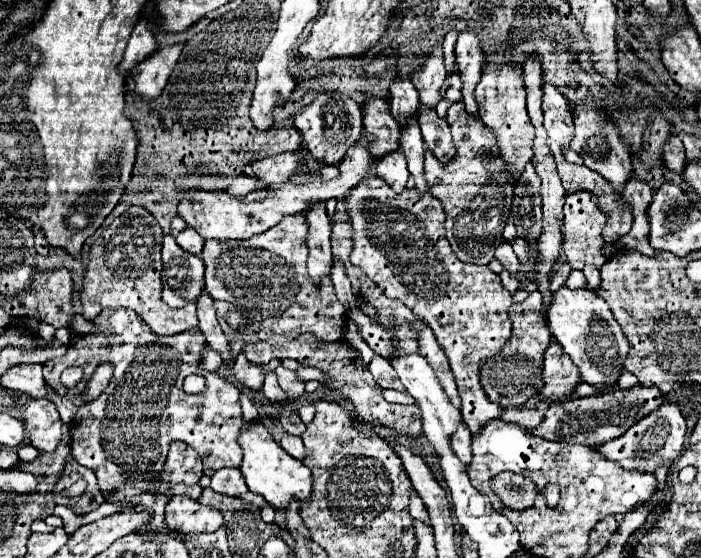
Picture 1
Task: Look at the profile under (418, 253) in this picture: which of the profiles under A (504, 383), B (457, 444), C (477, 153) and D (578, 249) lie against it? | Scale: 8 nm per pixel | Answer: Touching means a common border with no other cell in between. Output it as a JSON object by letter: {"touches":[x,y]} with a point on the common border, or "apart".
{"A":{"touches":[495,357]},"B":{"touches":[467,426]},"C":{"touches":[447,237]},"D":"apart"}

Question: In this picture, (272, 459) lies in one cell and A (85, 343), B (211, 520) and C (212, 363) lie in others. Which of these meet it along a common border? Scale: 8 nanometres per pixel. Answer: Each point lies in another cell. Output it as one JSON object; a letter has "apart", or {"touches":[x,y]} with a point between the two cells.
{"A":{"touches":[239,445]},"B":"apart","C":"apart"}

